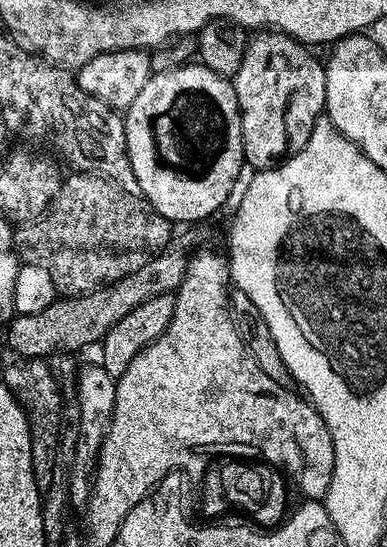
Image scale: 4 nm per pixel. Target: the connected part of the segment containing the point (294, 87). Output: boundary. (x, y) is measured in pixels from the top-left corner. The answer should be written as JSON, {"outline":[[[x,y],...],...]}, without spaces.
{"outline":[[[263,30],[258,33],[259,36],[248,43],[245,54],[241,58],[241,66],[239,67],[238,74],[233,77],[233,83],[235,85],[235,93],[237,94],[237,102],[239,108],[247,108],[247,116],[241,113],[241,130],[243,131],[243,158],[248,165],[252,164],[252,169],[262,170],[265,168],[278,168],[284,160],[287,159],[289,153],[292,151],[291,144],[295,144],[296,149],[301,149],[305,146],[305,142],[309,142],[309,138],[313,134],[313,130],[317,126],[315,120],[327,107],[327,70],[322,63],[319,64],[310,56],[308,49],[299,41],[294,40],[291,36],[286,35],[278,30]]]}

